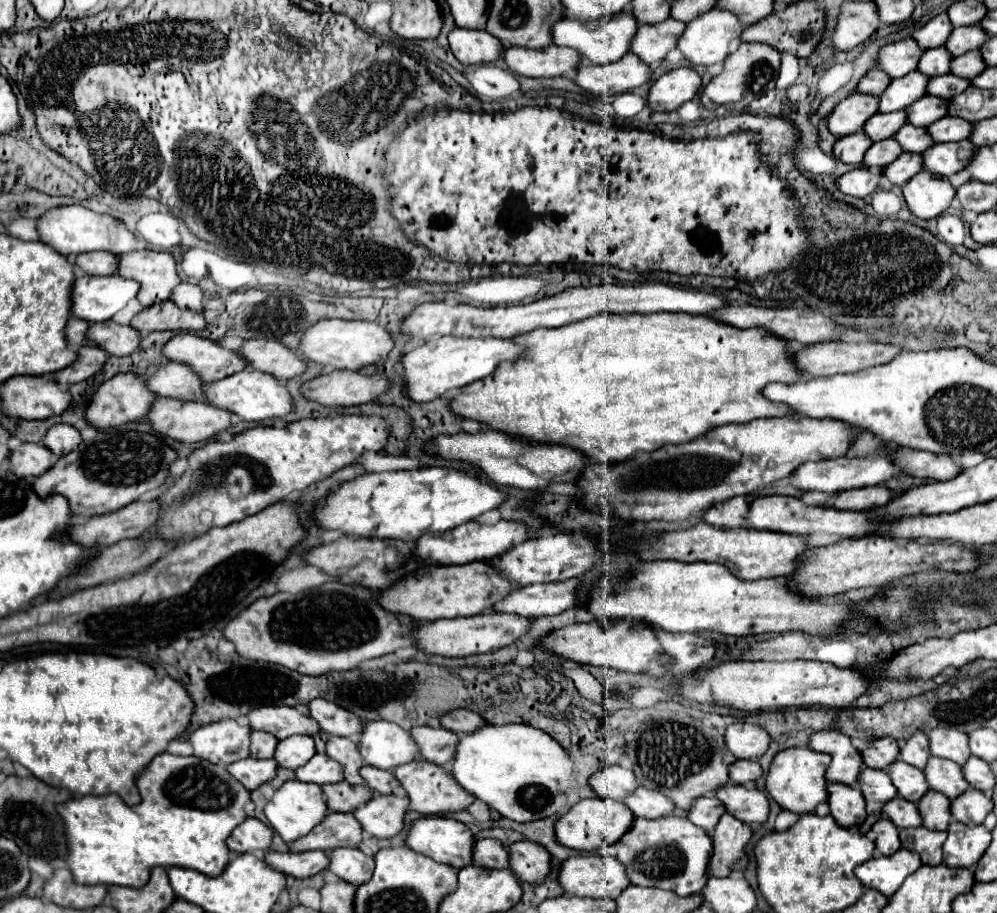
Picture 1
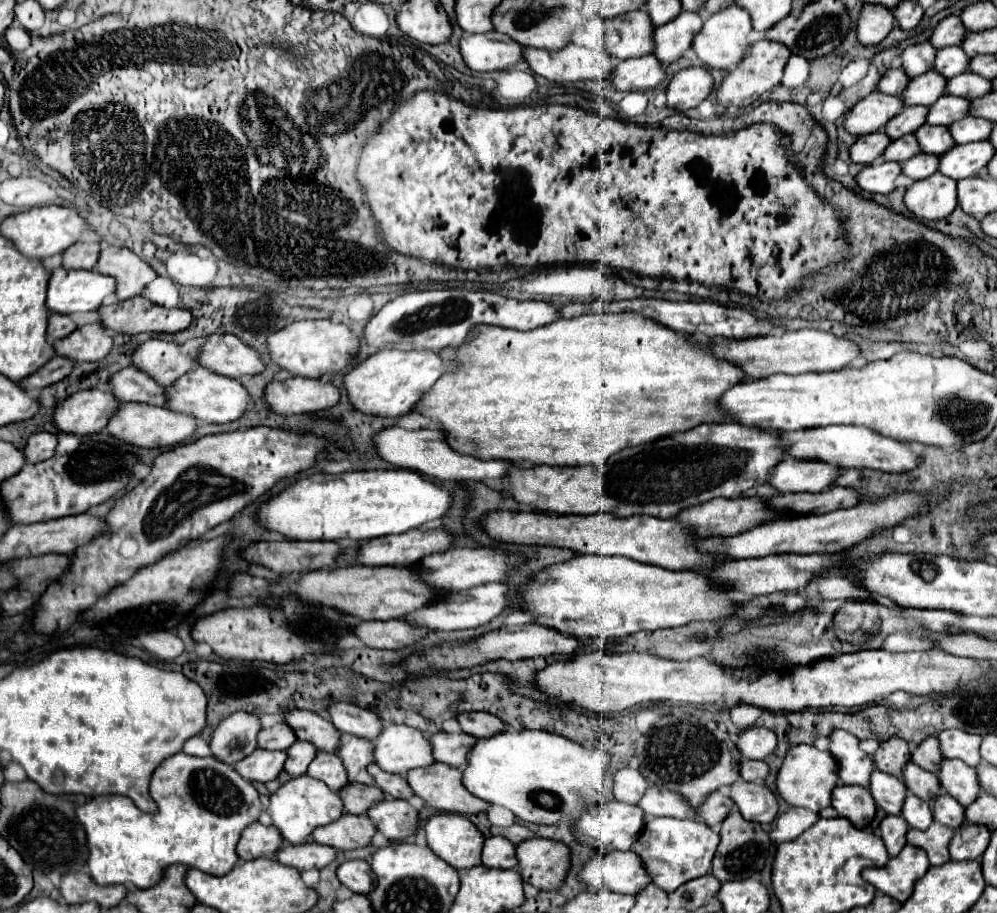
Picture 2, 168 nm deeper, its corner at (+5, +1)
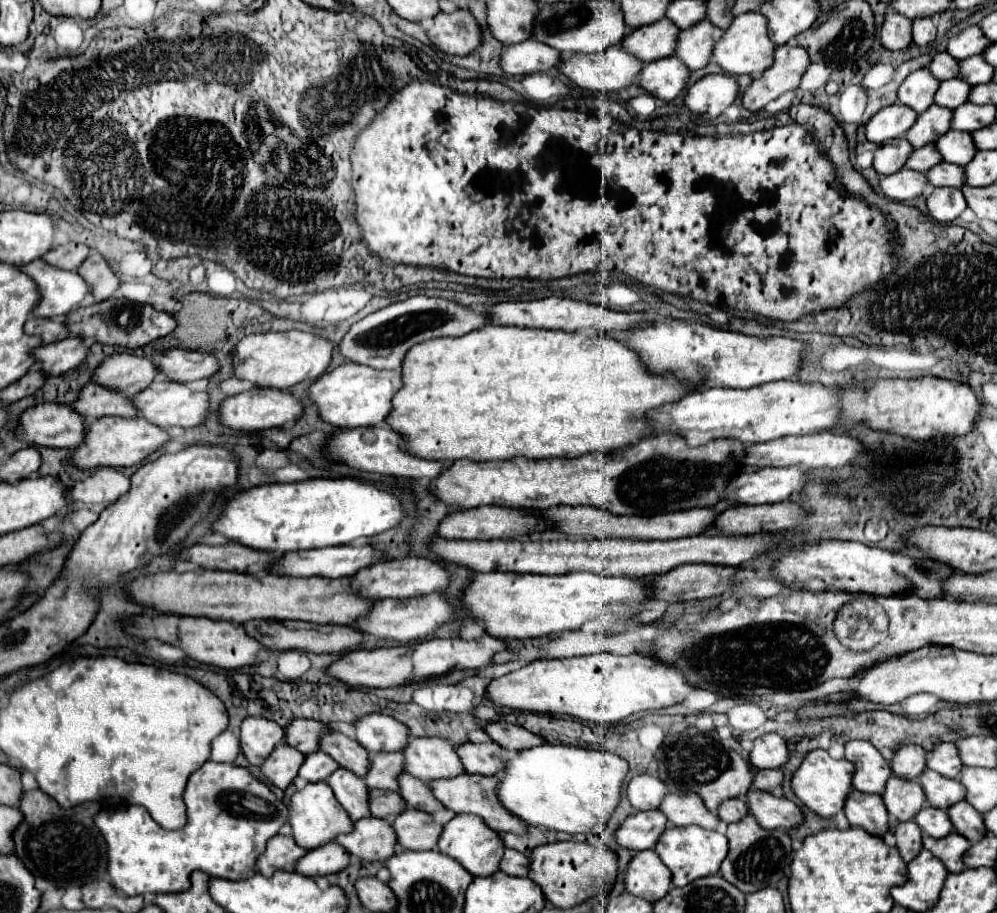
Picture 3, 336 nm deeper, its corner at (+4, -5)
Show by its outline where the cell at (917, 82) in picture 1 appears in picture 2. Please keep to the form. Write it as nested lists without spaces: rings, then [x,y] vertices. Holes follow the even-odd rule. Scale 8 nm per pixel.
[[[929,70],[921,76],[915,76],[907,82],[905,90],[899,94],[905,106],[931,106],[939,96],[945,94],[945,78],[935,70]]]

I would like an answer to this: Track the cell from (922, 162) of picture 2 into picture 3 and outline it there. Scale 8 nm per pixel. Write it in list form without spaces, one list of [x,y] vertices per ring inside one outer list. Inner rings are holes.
[[[942,162],[940,166],[930,168],[926,176],[932,186],[948,186],[948,188],[962,188],[964,186],[964,168],[960,168],[958,164]]]

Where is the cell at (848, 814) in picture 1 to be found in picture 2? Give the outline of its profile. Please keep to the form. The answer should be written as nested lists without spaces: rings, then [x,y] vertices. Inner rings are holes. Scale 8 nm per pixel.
[[[837,786],[833,790],[833,808],[857,828],[865,828],[877,810],[875,800],[863,786]]]

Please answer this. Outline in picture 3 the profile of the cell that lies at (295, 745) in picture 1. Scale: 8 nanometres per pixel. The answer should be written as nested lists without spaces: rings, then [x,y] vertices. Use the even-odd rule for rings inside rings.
[[[318,750],[318,752],[306,756],[298,776],[304,782],[320,782],[320,780],[326,780],[328,774],[332,774],[336,768],[340,768],[338,762],[332,756],[328,756],[326,752]]]

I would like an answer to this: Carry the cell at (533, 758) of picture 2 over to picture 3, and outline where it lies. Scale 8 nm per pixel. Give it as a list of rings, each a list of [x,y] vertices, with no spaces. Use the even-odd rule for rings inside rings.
[[[544,744],[524,752],[506,754],[506,768],[504,774],[500,774],[498,798],[508,812],[522,818],[530,826],[546,826],[550,830],[568,834],[586,834],[592,832],[596,826],[608,824],[612,812],[620,804],[622,784],[626,774],[628,774],[628,762],[608,750]]]

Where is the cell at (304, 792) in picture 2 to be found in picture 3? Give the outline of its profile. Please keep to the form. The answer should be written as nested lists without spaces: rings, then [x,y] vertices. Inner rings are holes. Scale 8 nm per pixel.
[[[326,782],[306,784],[302,790],[298,790],[292,796],[290,824],[292,824],[292,830],[294,830],[296,844],[306,848],[306,850],[314,850],[314,848],[318,848],[322,844],[328,844],[332,840],[336,840],[336,836],[340,832],[348,834],[348,832],[354,830],[354,822],[348,818],[346,810],[340,806],[336,796],[332,794],[332,788],[326,786]]]

